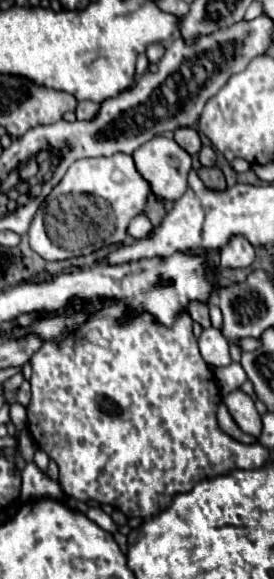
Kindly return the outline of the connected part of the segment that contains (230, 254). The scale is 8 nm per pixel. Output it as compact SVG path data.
M233 236L221 248L221 266L223 268L245 268L253 260L255 260L255 250L243 236Z

